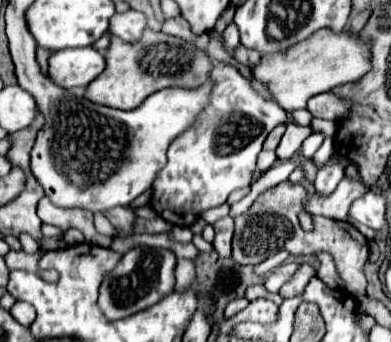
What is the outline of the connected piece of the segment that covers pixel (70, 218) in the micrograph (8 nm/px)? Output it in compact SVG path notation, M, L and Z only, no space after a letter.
M44 197L38 203L38 217L42 219L42 223L56 225L62 231L76 227L86 235L86 241L92 241L100 247L108 247L112 241L110 237L102 237L100 233L96 233L92 223L92 213L86 209L62 209L62 207L56 207L52 201L48 201L48 197Z

